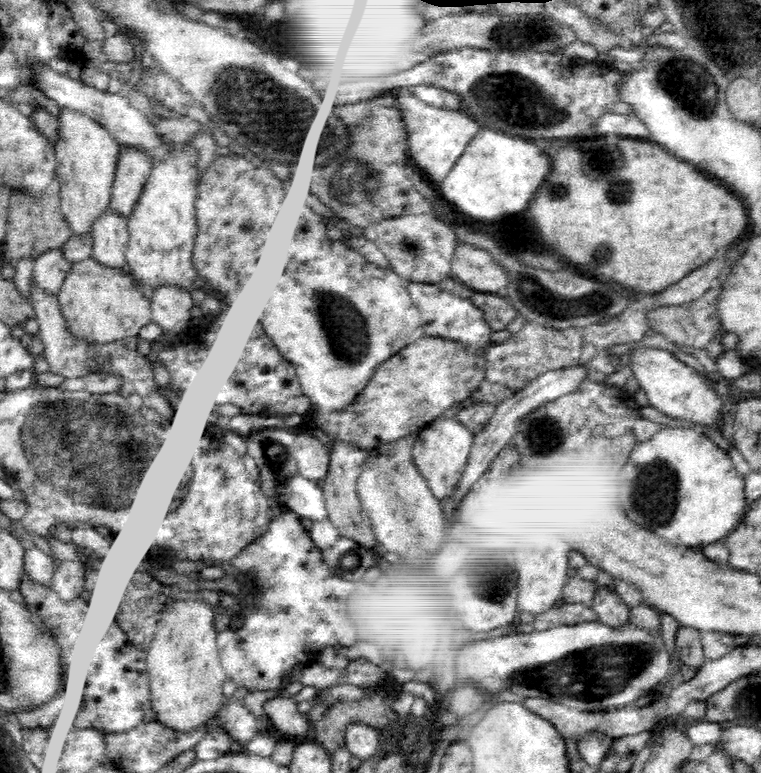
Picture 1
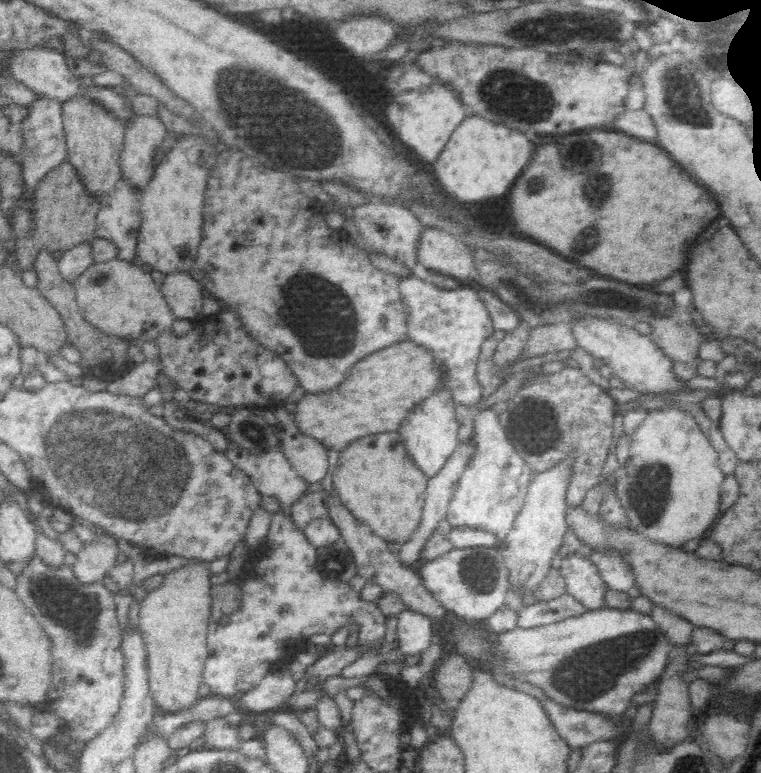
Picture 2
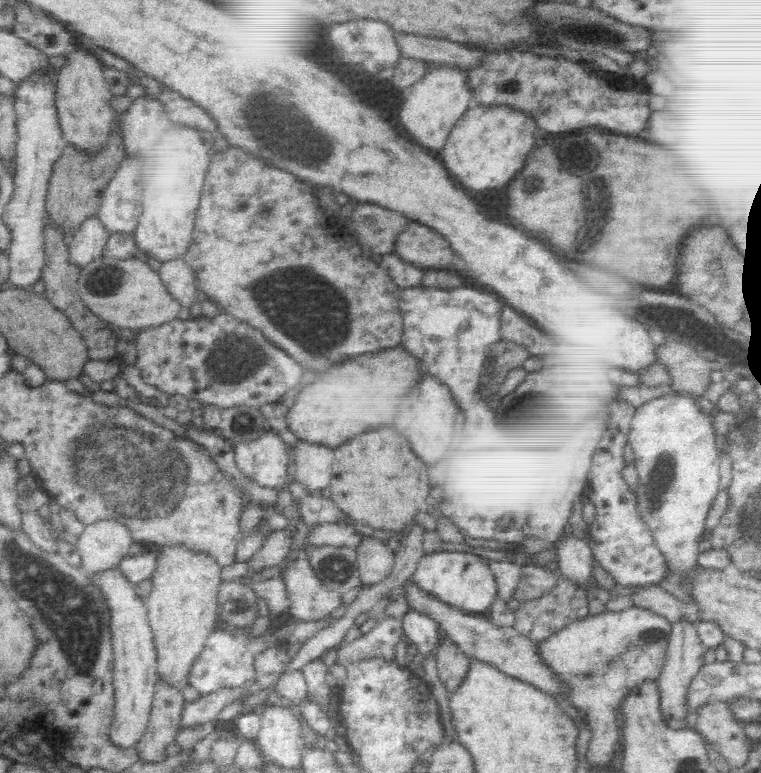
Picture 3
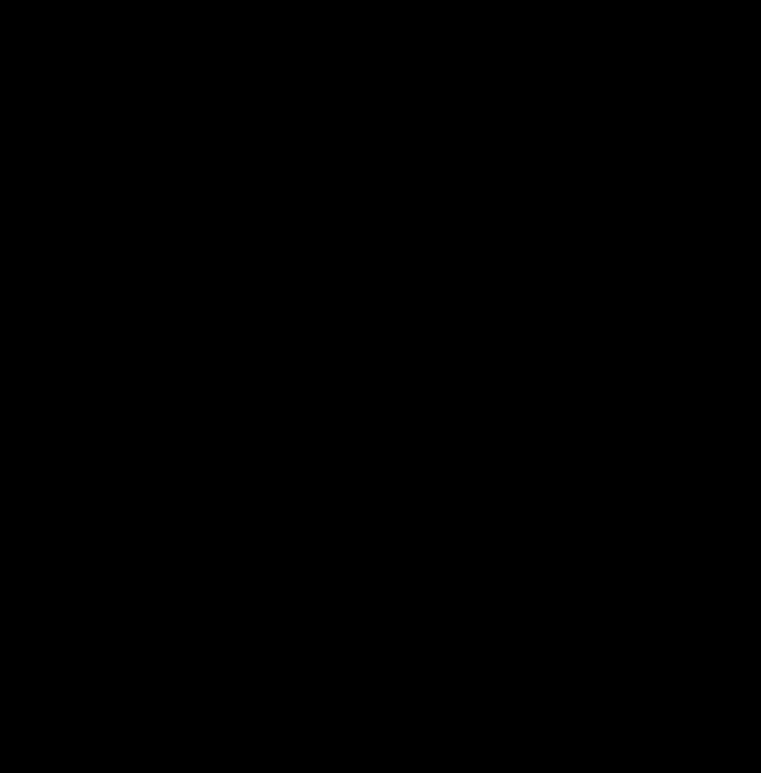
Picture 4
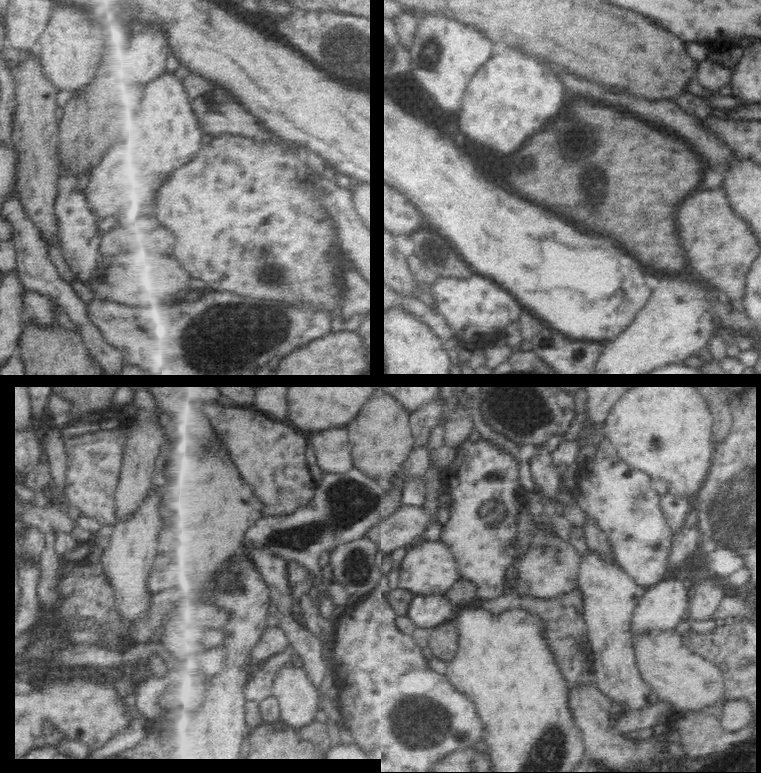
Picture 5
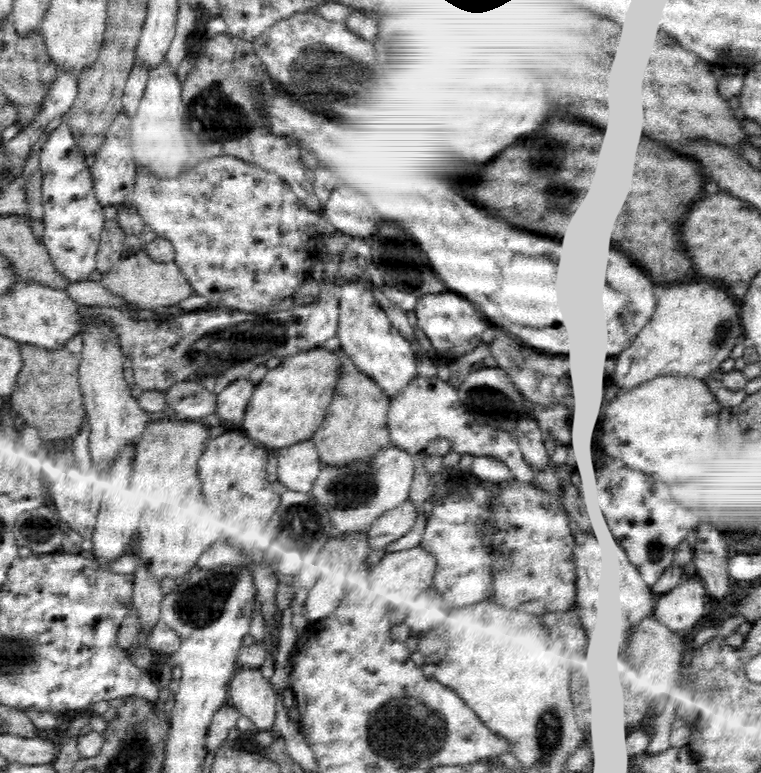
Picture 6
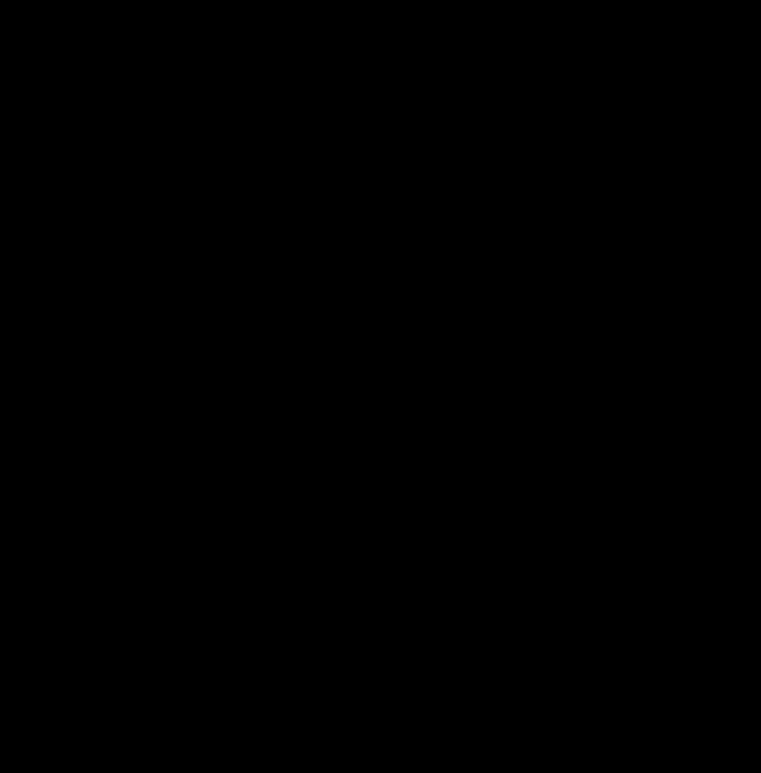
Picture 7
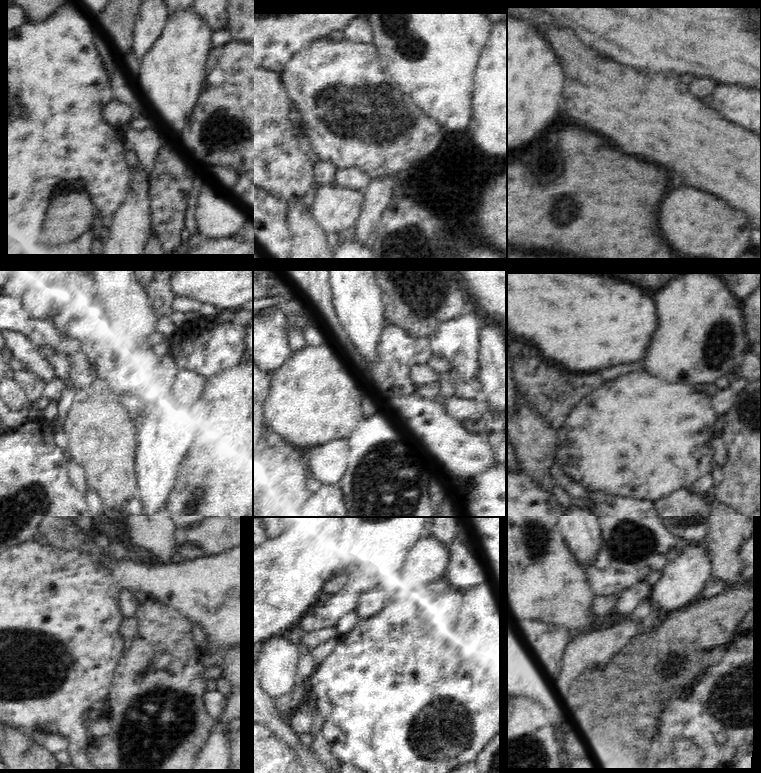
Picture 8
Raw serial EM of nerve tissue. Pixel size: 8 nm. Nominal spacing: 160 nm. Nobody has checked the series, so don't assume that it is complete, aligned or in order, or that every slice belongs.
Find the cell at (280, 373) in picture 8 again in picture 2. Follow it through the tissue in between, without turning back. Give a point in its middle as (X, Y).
(381, 389)

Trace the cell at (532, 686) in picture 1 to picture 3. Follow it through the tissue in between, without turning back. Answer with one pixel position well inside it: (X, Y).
(602, 658)

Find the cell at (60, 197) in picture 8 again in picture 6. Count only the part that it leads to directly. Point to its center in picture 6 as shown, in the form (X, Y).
(11, 237)

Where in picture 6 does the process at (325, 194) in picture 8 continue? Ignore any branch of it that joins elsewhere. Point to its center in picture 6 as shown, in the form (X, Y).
(349, 210)

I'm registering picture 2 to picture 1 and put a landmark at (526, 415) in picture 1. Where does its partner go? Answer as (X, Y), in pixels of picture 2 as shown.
(511, 409)

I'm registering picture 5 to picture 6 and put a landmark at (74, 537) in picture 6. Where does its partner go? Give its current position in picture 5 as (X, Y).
(101, 527)

